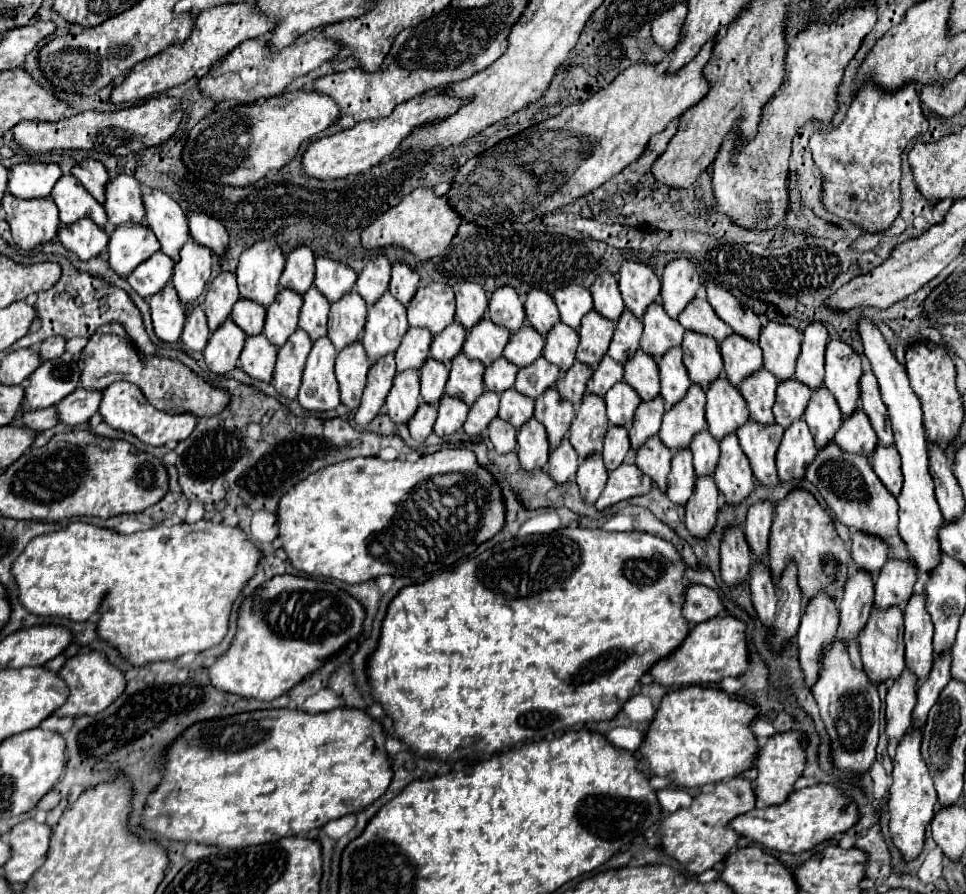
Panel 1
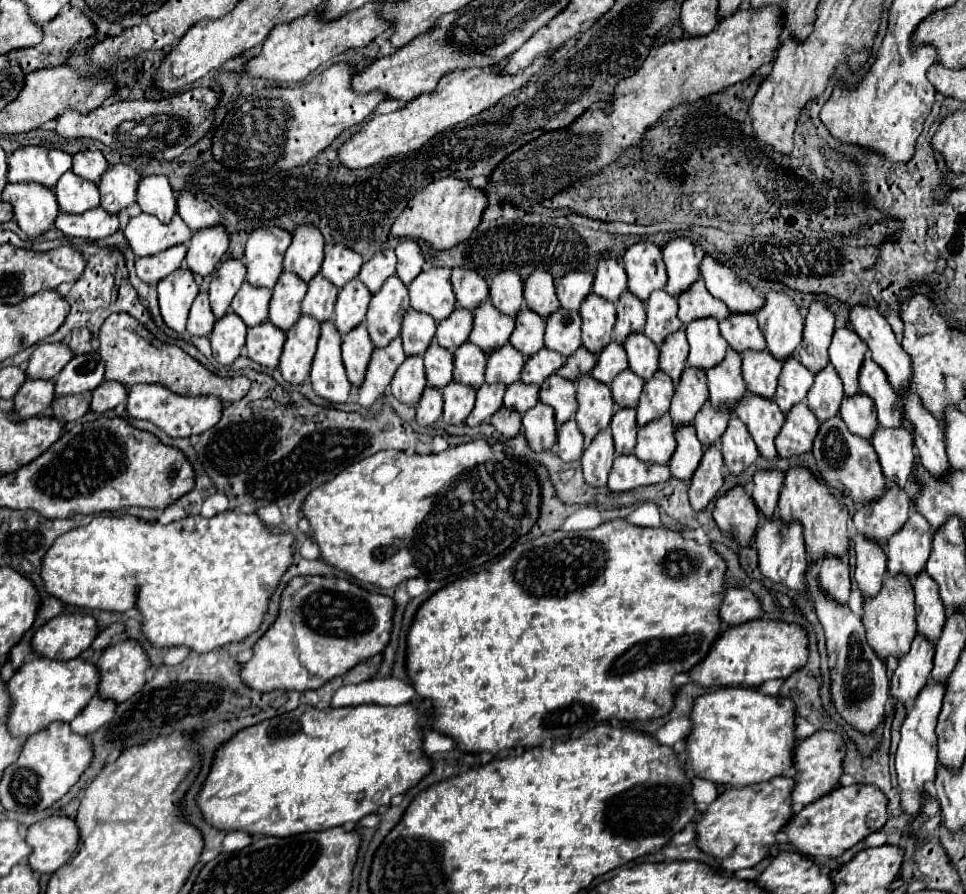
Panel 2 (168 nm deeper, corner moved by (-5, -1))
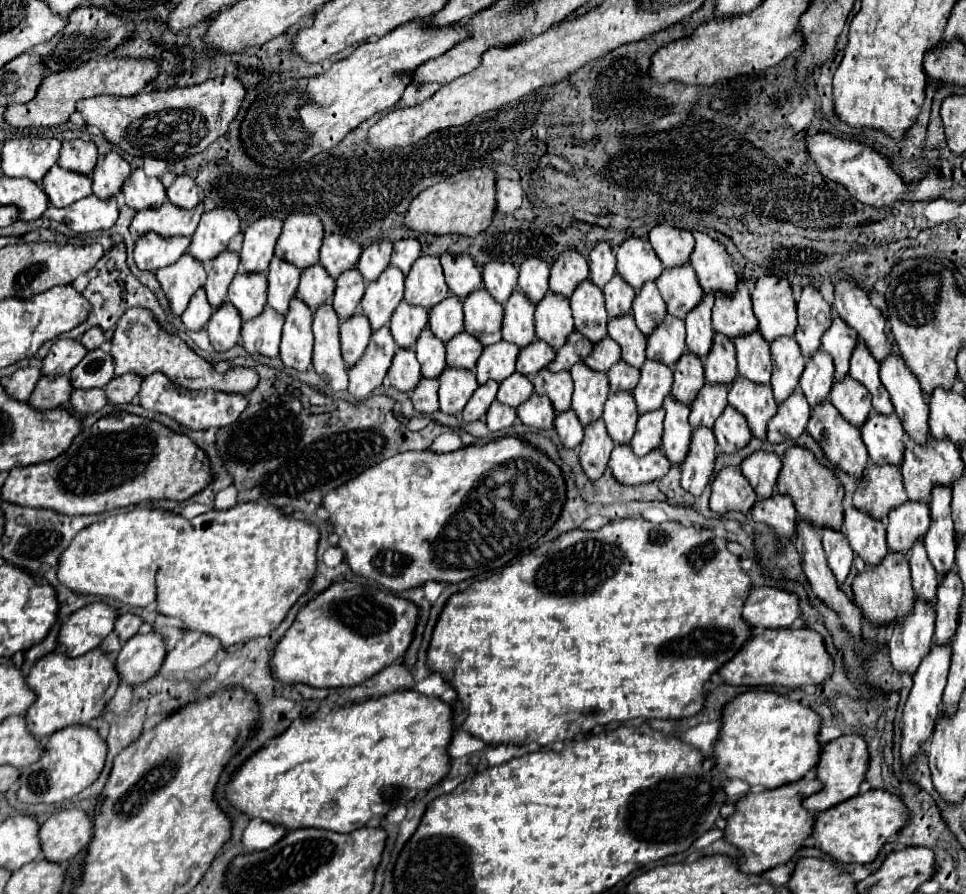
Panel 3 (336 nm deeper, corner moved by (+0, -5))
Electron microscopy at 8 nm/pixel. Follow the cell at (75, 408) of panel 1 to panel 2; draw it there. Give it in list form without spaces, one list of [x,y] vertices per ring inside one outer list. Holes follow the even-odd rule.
[[[104,381],[100,383],[100,387],[96,387],[96,391],[92,393],[90,399],[90,411],[92,413],[106,413],[112,411],[118,403],[122,403],[126,399],[126,389],[120,383],[112,383],[112,381]]]

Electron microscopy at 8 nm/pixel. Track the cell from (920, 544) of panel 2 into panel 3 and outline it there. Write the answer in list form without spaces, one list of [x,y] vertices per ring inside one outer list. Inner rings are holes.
[[[903,503],[903,507],[895,507],[891,515],[887,515],[887,545],[893,553],[907,553],[915,541],[923,539],[929,529],[931,517],[929,507],[923,503]]]

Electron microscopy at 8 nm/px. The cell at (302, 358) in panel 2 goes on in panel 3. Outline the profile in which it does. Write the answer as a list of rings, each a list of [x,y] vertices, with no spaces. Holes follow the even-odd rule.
[[[293,295],[291,307],[285,315],[283,339],[281,339],[281,361],[285,367],[293,367],[297,371],[307,371],[311,367],[311,351],[313,351],[313,311]]]

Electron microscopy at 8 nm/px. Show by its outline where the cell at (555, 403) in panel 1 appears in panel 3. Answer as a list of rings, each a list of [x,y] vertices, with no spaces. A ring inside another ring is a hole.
[[[547,367],[531,377],[535,385],[535,393],[547,395],[555,407],[557,413],[567,411],[571,407],[571,393],[573,393],[573,381],[567,371],[551,373]]]

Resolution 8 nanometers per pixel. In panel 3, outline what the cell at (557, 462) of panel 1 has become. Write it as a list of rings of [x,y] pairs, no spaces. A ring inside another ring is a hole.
[[[567,409],[563,413],[557,413],[557,417],[555,417],[555,429],[557,429],[559,439],[563,441],[565,447],[575,449],[575,447],[581,445],[583,425],[579,423],[577,415],[571,409]]]

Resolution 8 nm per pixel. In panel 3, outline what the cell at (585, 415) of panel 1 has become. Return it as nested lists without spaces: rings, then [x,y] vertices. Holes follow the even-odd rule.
[[[575,363],[575,367],[571,367],[571,375],[575,381],[571,409],[583,425],[589,425],[603,413],[603,405],[609,395],[609,379],[603,371],[591,371],[585,363]]]

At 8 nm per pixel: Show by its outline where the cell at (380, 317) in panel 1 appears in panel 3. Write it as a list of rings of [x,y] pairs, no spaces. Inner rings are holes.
[[[387,267],[379,279],[371,281],[365,289],[365,295],[361,299],[363,315],[369,317],[373,331],[389,325],[389,319],[403,299],[403,279],[405,275],[397,267]]]

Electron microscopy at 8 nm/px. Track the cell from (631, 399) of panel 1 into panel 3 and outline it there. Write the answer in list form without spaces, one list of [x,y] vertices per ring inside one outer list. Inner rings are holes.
[[[623,361],[615,363],[615,367],[611,367],[607,375],[609,375],[611,391],[633,391],[635,385],[639,383],[639,369]]]

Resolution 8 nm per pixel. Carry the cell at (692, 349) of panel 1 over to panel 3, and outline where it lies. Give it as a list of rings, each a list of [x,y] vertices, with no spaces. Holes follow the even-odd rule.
[[[703,295],[703,303],[689,311],[685,317],[687,323],[687,349],[699,357],[705,357],[713,343],[713,325],[711,325],[711,307],[715,297]]]

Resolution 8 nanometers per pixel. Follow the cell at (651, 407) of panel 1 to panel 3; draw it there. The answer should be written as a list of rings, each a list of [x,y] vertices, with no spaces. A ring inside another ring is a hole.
[[[645,361],[641,367],[641,379],[635,387],[635,401],[639,413],[655,411],[663,405],[673,385],[673,371],[659,361]]]

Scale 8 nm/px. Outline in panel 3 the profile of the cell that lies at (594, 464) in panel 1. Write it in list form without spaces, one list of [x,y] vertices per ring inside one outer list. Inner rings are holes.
[[[597,419],[595,423],[589,423],[585,427],[585,437],[579,447],[579,459],[591,481],[597,481],[607,469],[613,447],[615,443],[609,437],[603,419]]]

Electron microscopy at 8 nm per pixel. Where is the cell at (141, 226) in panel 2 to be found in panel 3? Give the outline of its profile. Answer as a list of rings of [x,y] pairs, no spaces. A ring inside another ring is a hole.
[[[167,201],[163,207],[157,207],[155,211],[137,211],[129,229],[133,235],[155,231],[163,237],[171,237],[171,235],[191,237],[199,225],[199,217],[203,209],[205,209],[205,201],[199,203],[195,211],[183,211],[181,207],[175,207],[173,203]]]

